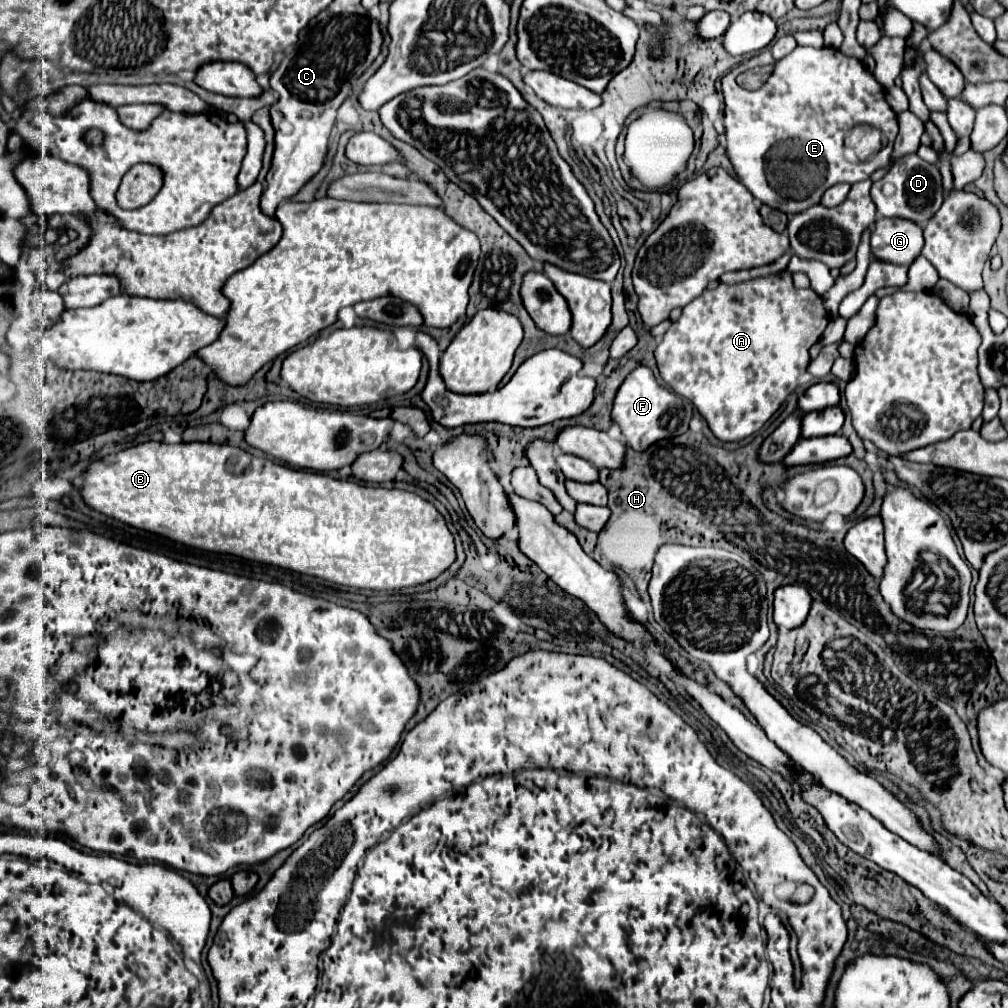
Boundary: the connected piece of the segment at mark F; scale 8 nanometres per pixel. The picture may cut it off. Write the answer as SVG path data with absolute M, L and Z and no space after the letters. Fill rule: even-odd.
M636 367L620 385L610 417L620 427L626 445L642 453L660 439L672 439L686 433L692 417L692 403L688 403L688 399L682 399L674 391L660 387L648 367Z

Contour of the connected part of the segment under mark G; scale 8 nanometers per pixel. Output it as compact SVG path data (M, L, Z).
M876 219L870 249L872 257L884 263L910 265L924 247L924 235L920 225L908 219Z

